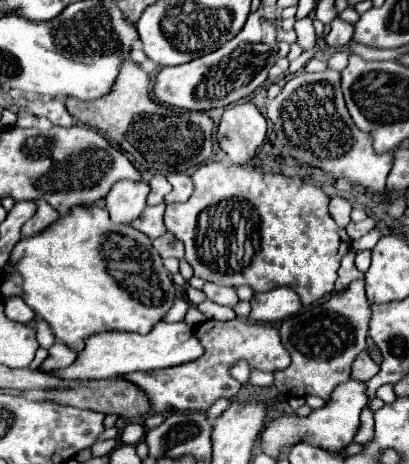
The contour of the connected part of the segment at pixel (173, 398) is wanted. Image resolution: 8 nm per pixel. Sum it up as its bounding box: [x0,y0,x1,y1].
[126,318,290,412]

